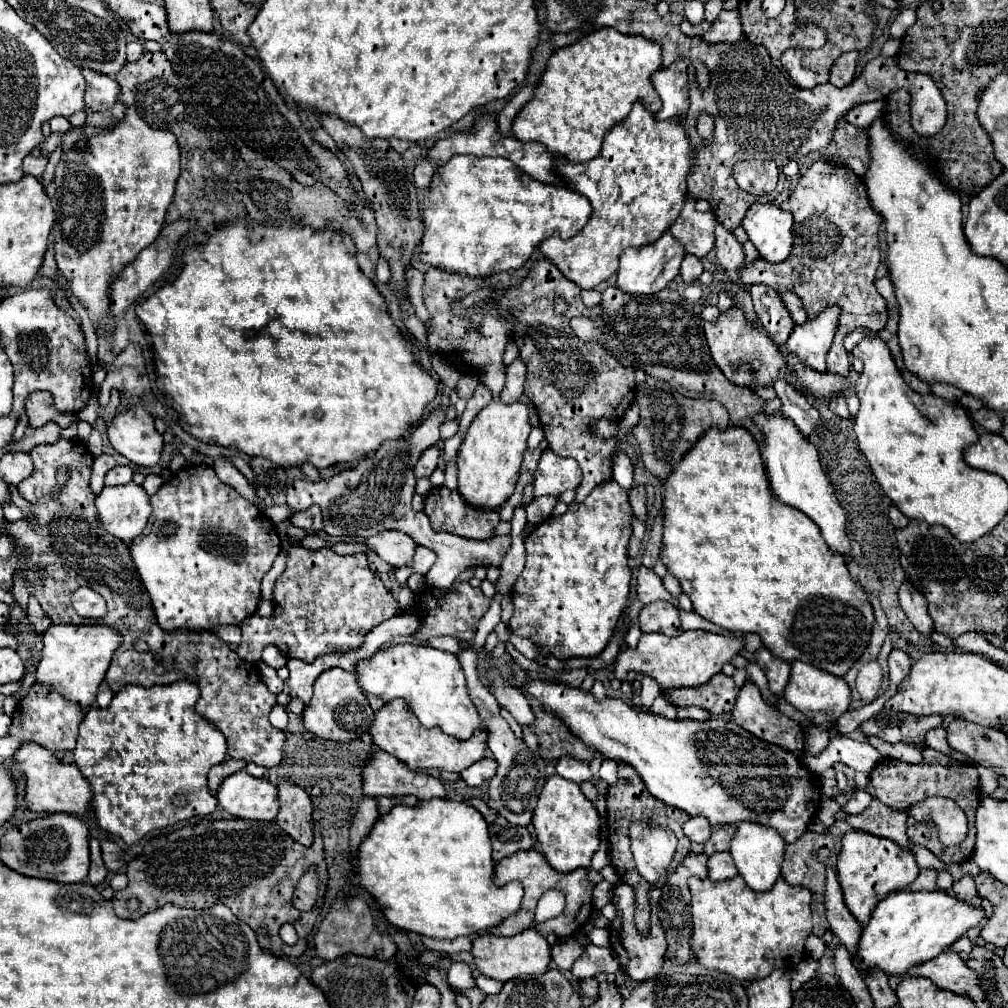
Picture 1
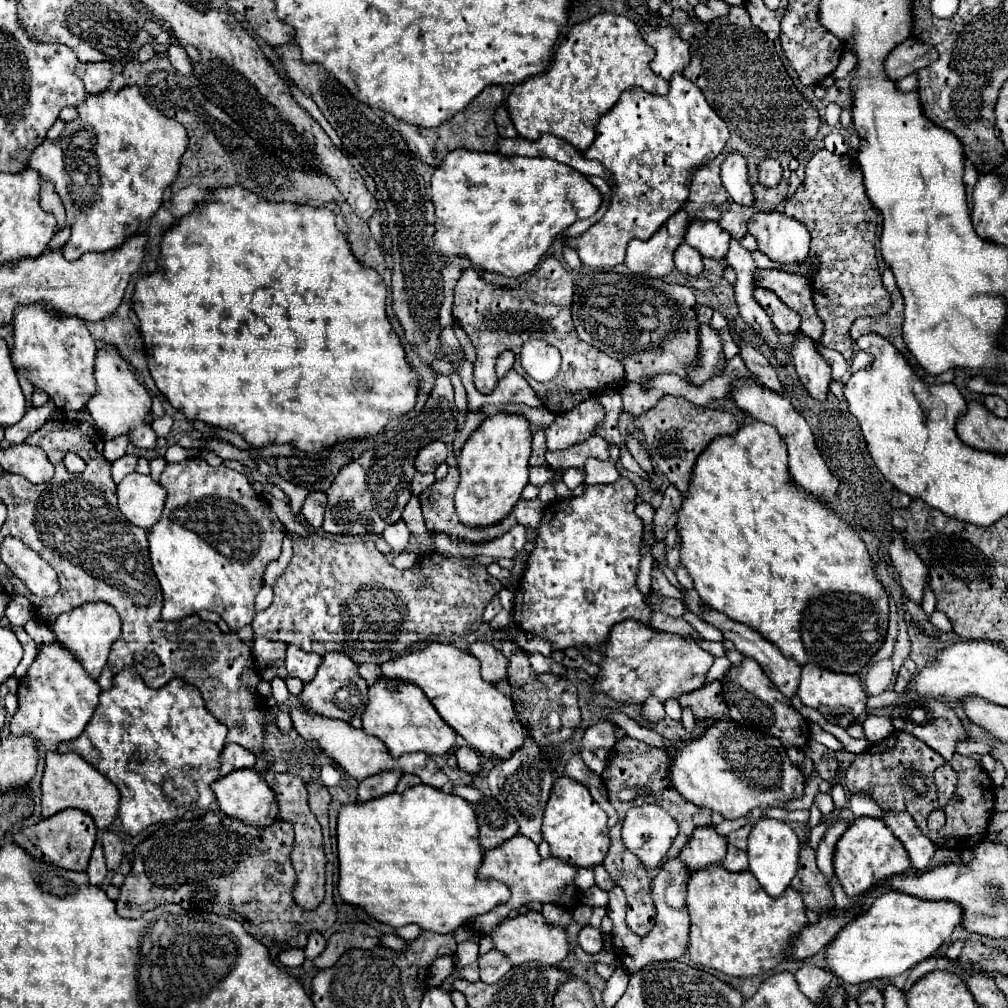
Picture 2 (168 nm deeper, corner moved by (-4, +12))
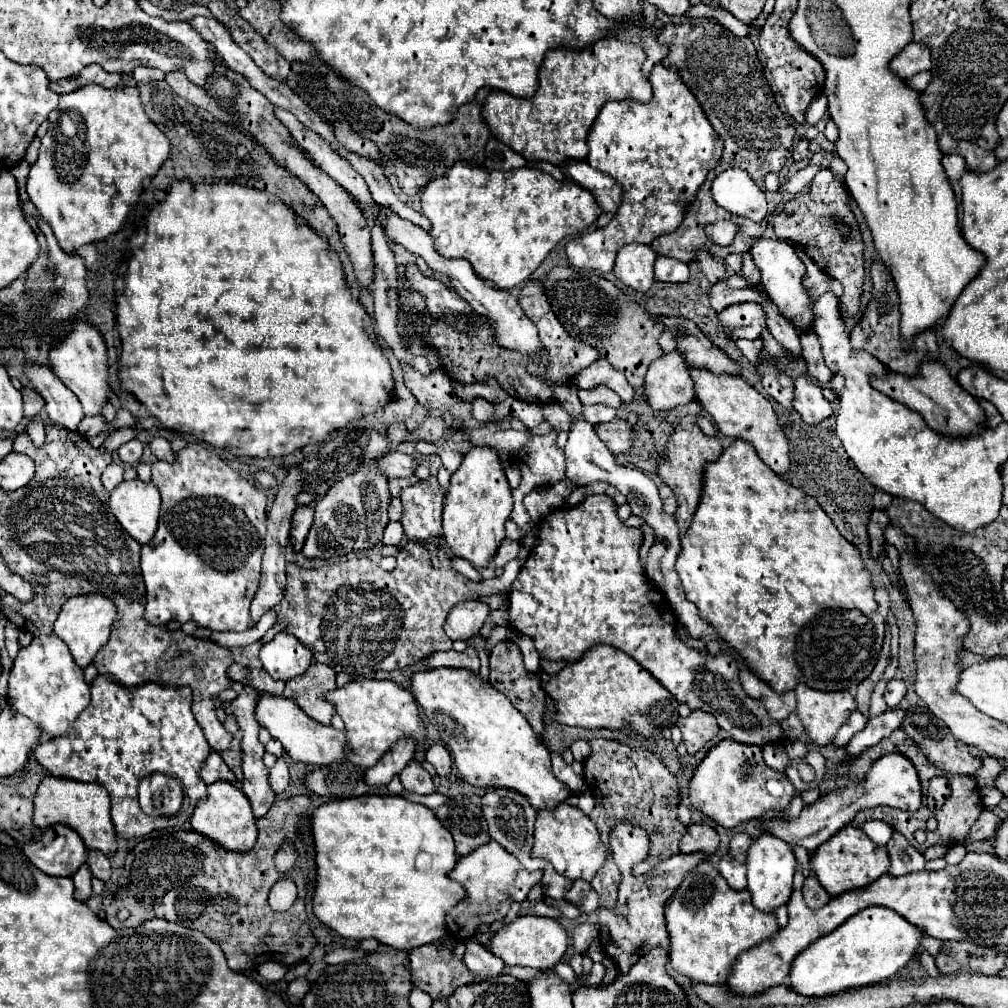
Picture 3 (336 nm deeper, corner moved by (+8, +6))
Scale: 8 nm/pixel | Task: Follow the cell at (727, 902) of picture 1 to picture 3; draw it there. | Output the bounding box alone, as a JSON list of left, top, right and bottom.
[664,862,778,984]

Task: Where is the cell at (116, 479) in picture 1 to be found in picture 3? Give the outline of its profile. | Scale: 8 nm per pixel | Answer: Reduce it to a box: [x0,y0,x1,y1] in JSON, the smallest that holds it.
[102,464,124,492]

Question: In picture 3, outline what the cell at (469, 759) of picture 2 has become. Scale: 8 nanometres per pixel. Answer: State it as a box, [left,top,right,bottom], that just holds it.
[426,744,452,776]

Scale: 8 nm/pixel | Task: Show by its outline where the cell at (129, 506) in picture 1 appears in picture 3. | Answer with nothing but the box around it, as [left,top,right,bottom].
[110,482,160,544]

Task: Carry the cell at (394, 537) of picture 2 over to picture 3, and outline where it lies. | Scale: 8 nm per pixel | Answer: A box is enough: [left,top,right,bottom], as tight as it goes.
[382,522,404,544]

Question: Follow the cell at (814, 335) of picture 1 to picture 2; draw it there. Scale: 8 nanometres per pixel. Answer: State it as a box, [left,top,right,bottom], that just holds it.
[792,332,830,400]

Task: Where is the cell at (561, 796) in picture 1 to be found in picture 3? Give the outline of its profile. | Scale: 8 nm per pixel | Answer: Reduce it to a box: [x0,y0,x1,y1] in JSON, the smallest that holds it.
[532,802,606,882]

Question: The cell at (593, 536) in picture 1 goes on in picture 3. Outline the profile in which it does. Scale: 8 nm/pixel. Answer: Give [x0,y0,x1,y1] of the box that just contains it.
[508,494,784,746]

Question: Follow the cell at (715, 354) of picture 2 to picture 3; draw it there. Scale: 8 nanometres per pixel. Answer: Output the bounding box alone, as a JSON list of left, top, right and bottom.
[642,350,694,410]

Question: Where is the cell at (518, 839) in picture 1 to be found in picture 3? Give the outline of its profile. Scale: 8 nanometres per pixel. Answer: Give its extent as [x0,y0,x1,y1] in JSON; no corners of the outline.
[434,800,490,856]

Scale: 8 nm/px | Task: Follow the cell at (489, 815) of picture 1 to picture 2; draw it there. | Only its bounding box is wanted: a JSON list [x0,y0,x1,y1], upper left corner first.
[454,786,484,804]

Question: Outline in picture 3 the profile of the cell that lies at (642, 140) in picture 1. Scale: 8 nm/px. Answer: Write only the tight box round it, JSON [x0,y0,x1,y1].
[566,64,722,274]

